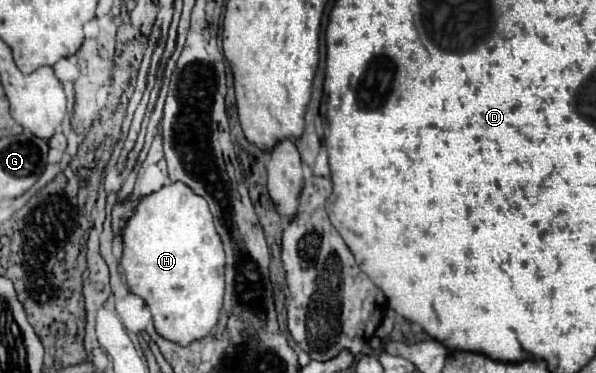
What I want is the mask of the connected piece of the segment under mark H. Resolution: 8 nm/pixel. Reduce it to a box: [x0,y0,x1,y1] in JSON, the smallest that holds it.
[121,181,225,345]

